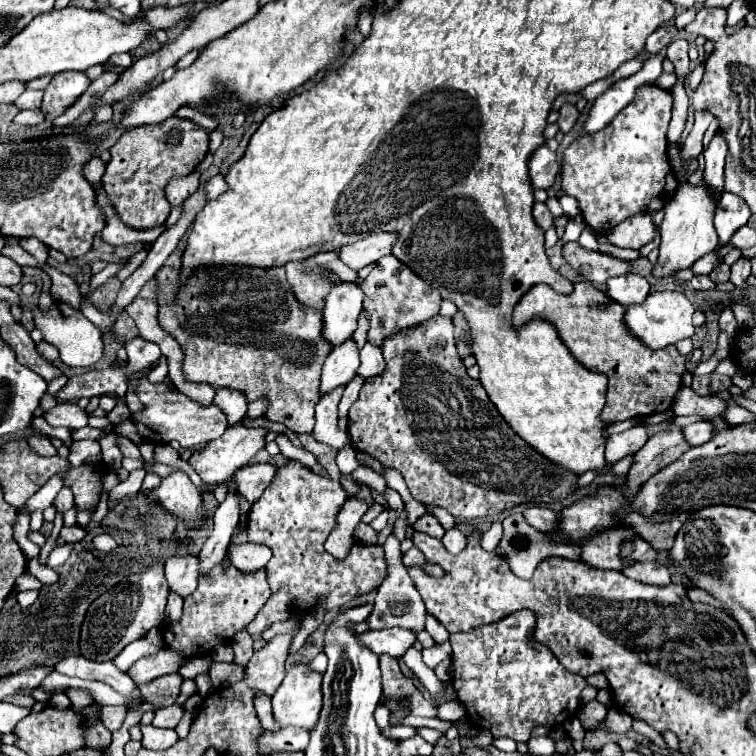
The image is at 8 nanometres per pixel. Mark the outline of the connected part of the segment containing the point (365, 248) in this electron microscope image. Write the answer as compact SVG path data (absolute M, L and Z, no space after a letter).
M377 232L373 236L367 236L365 240L361 242L355 242L351 246L343 246L339 248L337 252L339 258L349 266L349 268L355 268L355 270L361 270L363 266L367 266L369 262L375 262L379 260L381 256L389 256L391 254L391 248L395 244L395 238L397 234L395 232Z

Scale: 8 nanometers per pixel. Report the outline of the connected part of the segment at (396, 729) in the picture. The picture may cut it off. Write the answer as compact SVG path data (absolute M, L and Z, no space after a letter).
M398 725L381 729L381 732L394 740L407 739L416 735L416 728L412 726Z

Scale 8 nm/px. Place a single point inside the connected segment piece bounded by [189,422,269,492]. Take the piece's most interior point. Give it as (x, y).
(219, 459)

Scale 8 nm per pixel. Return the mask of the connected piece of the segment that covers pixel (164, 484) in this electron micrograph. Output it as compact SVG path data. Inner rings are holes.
M175 470L151 488L151 494L163 508L183 518L187 526L199 526L203 518L203 500L197 486L183 470Z

